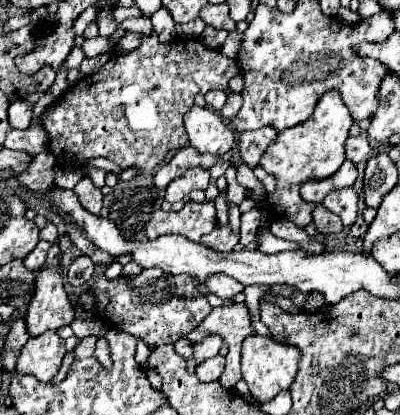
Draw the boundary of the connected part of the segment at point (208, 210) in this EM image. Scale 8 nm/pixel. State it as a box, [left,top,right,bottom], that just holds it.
[145,202,216,242]

